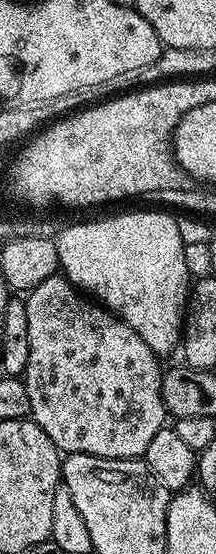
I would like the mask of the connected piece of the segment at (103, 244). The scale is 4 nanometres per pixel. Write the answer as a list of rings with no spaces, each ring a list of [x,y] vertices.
[[[171,212],[166,213],[120,213],[117,217],[104,217],[101,221],[84,221],[81,225],[68,225],[64,230],[55,234],[54,240],[56,250],[58,251],[58,259],[60,260],[59,272],[67,277],[77,289],[83,291],[89,298],[95,299],[99,304],[103,305],[110,313],[115,313],[130,327],[134,327],[134,331],[138,331],[138,335],[142,335],[142,339],[146,339],[146,347],[150,347],[158,355],[165,355],[172,348],[179,346],[182,341],[182,330],[184,328],[184,319],[188,307],[188,298],[190,296],[190,280],[188,281],[188,257],[184,254],[184,237],[180,234],[180,225],[171,217]]]

